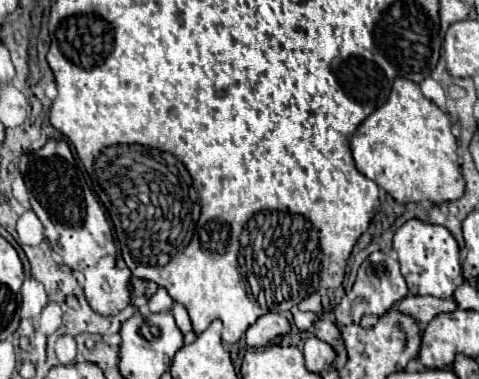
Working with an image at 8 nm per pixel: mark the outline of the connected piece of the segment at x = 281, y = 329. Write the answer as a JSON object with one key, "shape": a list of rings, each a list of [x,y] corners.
{"shape":[[[268,312],[264,316],[260,316],[248,330],[246,330],[246,344],[252,348],[260,348],[266,346],[268,342],[272,342],[276,336],[280,334],[288,334],[290,332],[290,322],[288,318]]]}

